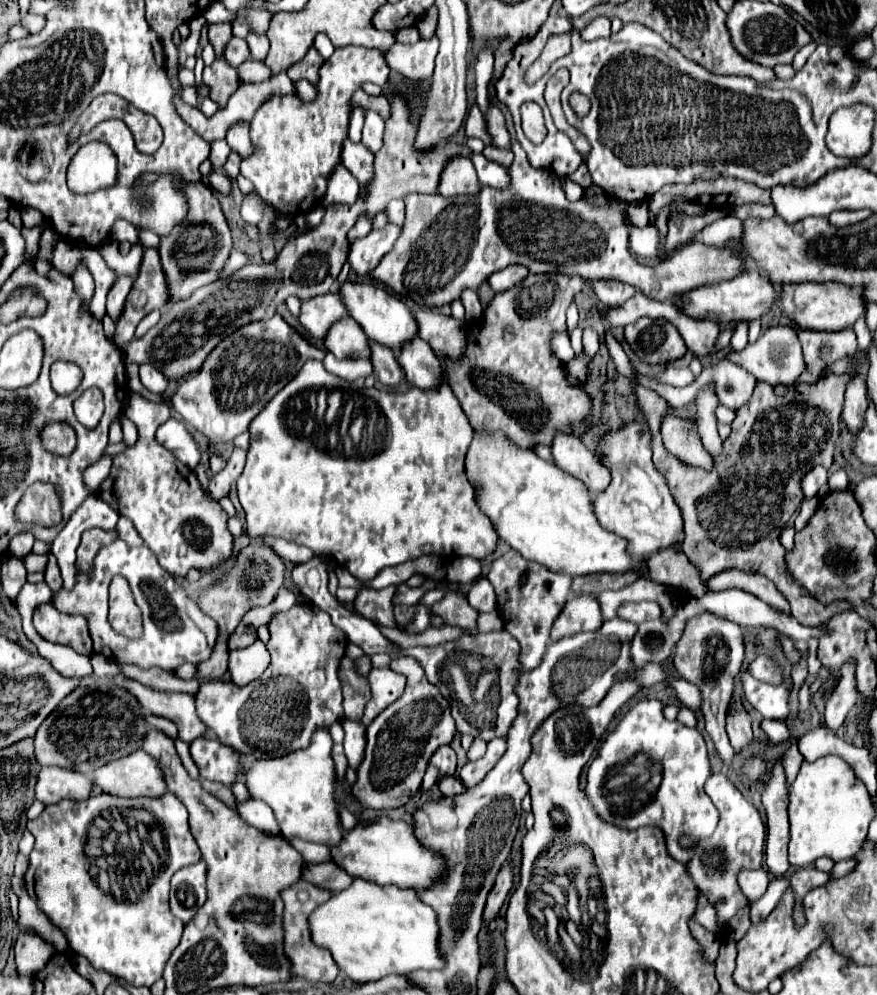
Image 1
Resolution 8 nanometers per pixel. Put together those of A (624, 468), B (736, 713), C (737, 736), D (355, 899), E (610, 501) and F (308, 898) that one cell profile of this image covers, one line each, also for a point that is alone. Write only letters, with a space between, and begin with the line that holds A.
A E
B C
D
F

